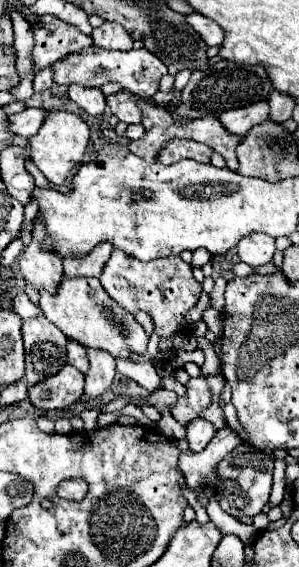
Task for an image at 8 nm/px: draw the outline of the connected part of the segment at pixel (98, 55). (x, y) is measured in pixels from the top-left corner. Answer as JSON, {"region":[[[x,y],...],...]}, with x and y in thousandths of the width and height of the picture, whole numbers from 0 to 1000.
{"region":[[[298,81],[258,95],[231,95],[224,102],[177,113],[184,145],[191,148],[271,148],[271,152],[344,152],[358,145],[391,145],[411,159],[431,159],[458,169],[512,169],[532,159],[538,134],[559,131],[552,113],[505,95],[498,88],[431,88],[431,92],[378,92],[324,81]]]}

